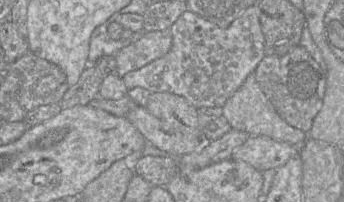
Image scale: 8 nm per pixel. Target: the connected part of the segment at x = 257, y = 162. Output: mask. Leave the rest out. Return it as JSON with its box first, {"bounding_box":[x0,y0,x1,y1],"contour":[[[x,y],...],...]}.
{"bounding_box":[231,136,299,172],"contour":[[[250,136],[243,145],[233,151],[231,159],[244,161],[264,172],[270,169],[276,170],[297,154],[299,154],[298,146],[267,136]]]}

